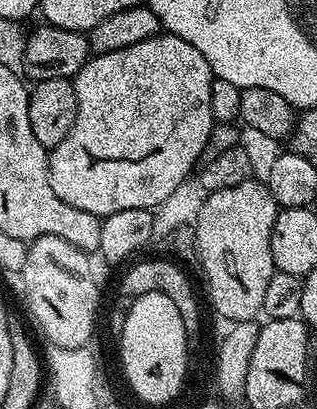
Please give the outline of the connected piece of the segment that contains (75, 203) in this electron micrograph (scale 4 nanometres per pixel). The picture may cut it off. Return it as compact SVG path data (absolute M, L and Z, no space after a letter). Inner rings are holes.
M167 31L131 47L122 47L122 51L89 56L74 78L78 95L74 127L50 151L48 170L54 195L62 203L70 203L70 207L78 207L78 211L93 213L101 219L114 211L155 210L201 164L214 124L210 111L213 80L210 63L202 59L202 54L194 51L186 39L178 39Z

